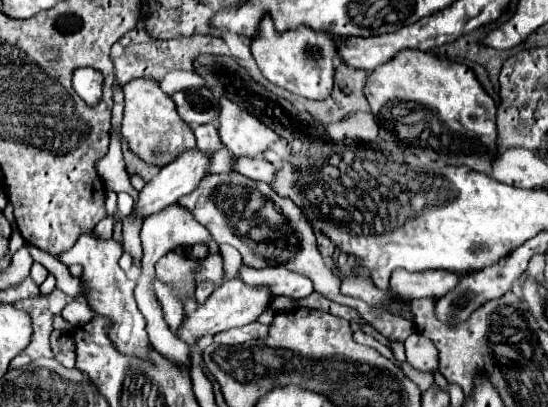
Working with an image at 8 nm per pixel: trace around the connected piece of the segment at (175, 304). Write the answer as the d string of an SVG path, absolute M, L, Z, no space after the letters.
M153 278L153 292L155 292L155 296L165 312L165 322L169 324L173 334L177 334L177 324L181 324L181 320L185 320L183 302L173 294L173 290L167 284L161 284L155 278Z

